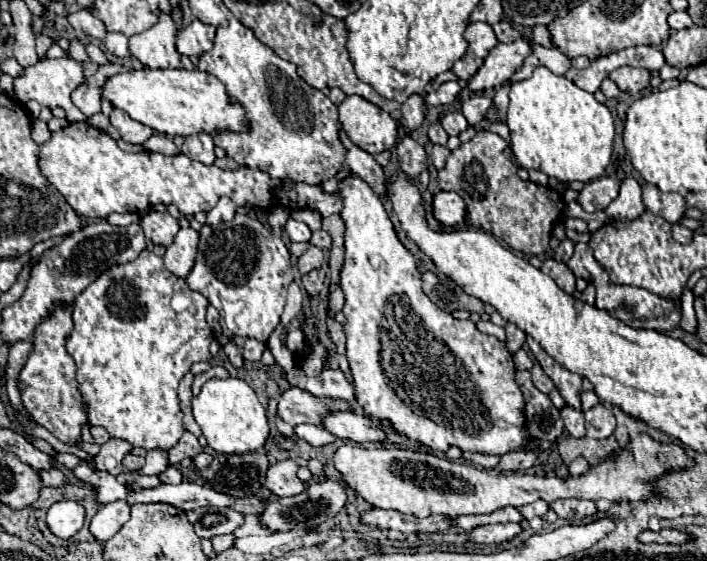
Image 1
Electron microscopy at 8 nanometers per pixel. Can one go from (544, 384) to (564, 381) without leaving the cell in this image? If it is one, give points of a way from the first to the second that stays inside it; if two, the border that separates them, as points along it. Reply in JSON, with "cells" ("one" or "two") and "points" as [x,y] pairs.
{"cells":"two","points":[[536,361],[541,365],[543,372],[551,378],[555,389]]}

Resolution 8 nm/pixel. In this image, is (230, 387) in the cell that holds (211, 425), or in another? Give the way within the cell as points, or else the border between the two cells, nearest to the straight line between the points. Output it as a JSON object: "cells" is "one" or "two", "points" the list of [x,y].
{"cells":"one","points":[[225,407]]}

